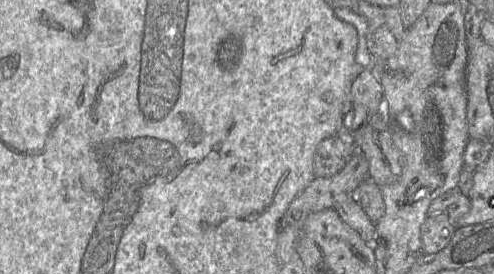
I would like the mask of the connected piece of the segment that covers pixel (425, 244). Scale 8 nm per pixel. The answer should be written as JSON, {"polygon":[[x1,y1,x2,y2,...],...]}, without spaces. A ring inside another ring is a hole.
{"polygon":[[446,211,429,214,421,227,422,252,431,254,442,250,456,229]]}

